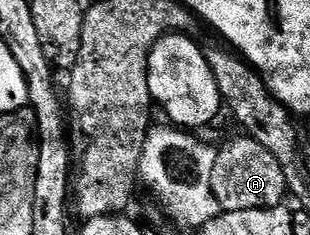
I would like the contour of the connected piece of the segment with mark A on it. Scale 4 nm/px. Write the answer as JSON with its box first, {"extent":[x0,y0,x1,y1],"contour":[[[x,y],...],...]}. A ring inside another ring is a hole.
{"extent":[212,136,288,212],"contour":[[[241,136],[217,147],[212,173],[212,192],[219,201],[222,212],[244,212],[245,210],[267,210],[283,205],[288,198],[284,168],[264,144],[255,138]]]}

